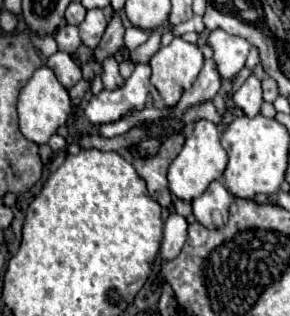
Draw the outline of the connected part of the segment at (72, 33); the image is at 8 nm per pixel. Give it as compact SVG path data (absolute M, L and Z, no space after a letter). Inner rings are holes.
M64 24L56 30L54 34L56 42L58 42L58 50L62 52L68 52L68 54L74 54L78 50L78 46L82 44L80 42L80 34L78 34L78 26L70 26L70 24Z

